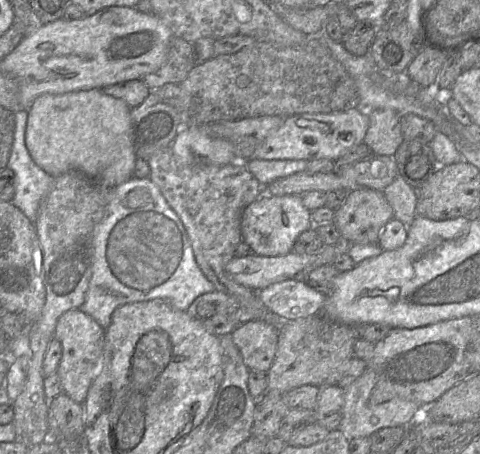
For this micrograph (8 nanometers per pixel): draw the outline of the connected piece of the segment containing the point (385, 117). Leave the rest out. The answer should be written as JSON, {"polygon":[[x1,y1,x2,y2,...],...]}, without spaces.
{"polygon":[[377,109,368,112,369,127,365,143,374,155,392,156,403,142,400,115,391,109]]}

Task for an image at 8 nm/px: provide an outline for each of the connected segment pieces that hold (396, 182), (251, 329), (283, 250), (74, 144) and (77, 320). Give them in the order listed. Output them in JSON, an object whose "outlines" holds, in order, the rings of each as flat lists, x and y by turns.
{"outlines":[[[398,174,383,193,393,209,394,218,408,227,417,216,417,191]],[[251,320,234,329,231,335,249,370,270,369,278,341,275,326,263,320]],[[262,195,257,198,255,201,250,203,245,207,241,217,241,234,242,234,242,242,245,242,250,246,253,250,255,255,258,256,282,256,288,254,292,251,293,245,298,238,298,236,309,229,310,227,314,226,311,221,311,212,305,207,302,201,301,195]],[[91,89,59,95,43,94,39,96,28,109,25,144,34,162,47,174,53,176,54,178,69,171,79,171,85,174,87,177,97,180,102,185,108,185,109,187,116,188,131,177,134,177,133,172,137,157,132,144,132,121,130,112,131,108,125,101,105,94,103,89]],[[72,309,62,314,56,324,53,338,62,346,62,356,56,373,59,376,62,393,77,403,84,403,88,389,100,368,105,331,91,316,80,309]]]}

